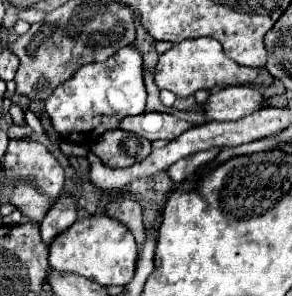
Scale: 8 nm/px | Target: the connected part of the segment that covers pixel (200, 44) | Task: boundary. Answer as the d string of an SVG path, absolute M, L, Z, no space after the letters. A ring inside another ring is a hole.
M199 37L199 39L187 39L179 45L173 45L167 53L159 57L159 63L155 67L155 83L159 89L167 89L175 93L177 97L193 95L199 89L211 89L211 87L229 87L229 85L257 85L257 87L271 87L273 77L267 73L265 67L251 69L241 67L235 61L231 61L217 39L213 37Z

